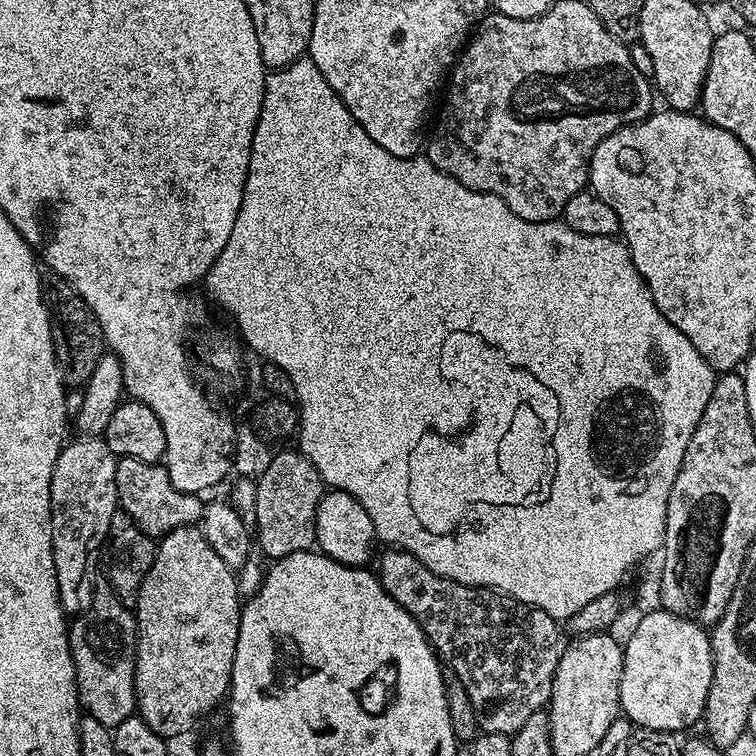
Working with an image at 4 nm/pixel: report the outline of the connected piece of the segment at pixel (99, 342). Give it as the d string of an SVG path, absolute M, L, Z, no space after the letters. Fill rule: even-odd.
M45 271L40 277L40 293L48 316L52 320L52 341L56 363L60 365L60 373L65 385L83 386L88 383L90 374L94 374L94 366L106 355L106 345L102 326L94 318L90 306L57 272Z

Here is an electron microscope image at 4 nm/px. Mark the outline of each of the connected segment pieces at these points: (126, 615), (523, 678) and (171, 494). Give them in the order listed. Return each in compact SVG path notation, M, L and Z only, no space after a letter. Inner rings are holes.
M107 582L97 583L94 592L91 606L85 608L71 621L68 630L68 645L72 651L76 689L80 695L81 709L87 715L98 718L98 722L102 722L102 726L115 730L122 722L126 722L126 718L130 718L137 711L136 617L133 609L129 605L123 604L114 595Z
M389 547L381 556L379 553L378 564L379 560L380 585L390 598L394 598L394 602L398 602L398 606L405 608L416 619L437 657L452 668L458 682L466 686L481 733L493 732L511 737L525 724L526 718L530 718L530 714L541 711L547 705L552 698L552 683L562 651L561 625L556 619L534 606L518 602L513 596L505 596L499 590L475 588L442 578L434 574L434 570L422 566L414 554L401 548Z
M134 458L116 461L117 494L119 511L125 512L150 537L162 538L170 530L196 526L204 514L205 501L195 492L183 492L170 482L170 474L163 463L147 464Z

